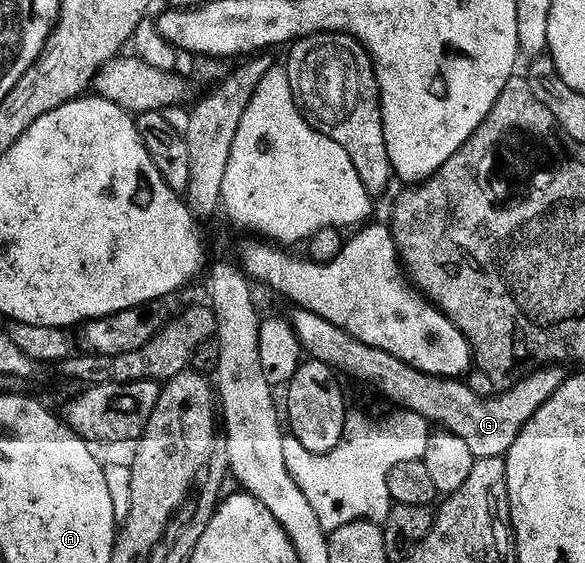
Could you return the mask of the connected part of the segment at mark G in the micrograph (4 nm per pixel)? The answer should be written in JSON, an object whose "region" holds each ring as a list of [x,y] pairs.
{"region":[[[301,309],[294,312],[294,331],[303,352],[309,358],[328,365],[339,376],[347,375],[348,378],[371,387],[388,402],[403,407],[403,412],[419,415],[431,425],[439,423],[443,432],[466,444],[475,460],[500,459],[506,456],[526,422],[566,384],[568,378],[567,372],[562,372],[565,370],[561,366],[547,365],[531,370],[527,379],[517,380],[518,384],[515,382],[507,386],[503,395],[482,398],[477,390],[469,391],[468,388],[461,387],[463,384],[459,380],[441,379],[412,369],[412,365],[402,363],[390,353],[370,346],[365,338],[341,331],[314,312]]]}

